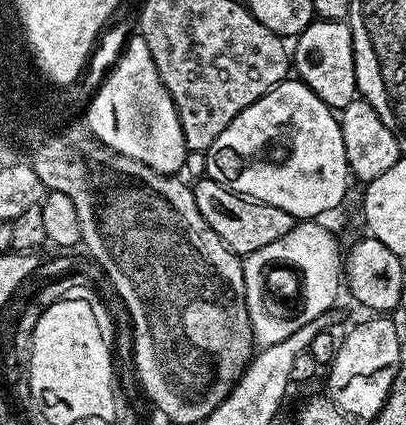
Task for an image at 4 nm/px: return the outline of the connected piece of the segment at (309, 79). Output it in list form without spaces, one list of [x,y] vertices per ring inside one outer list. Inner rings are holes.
[[[312,19],[293,44],[293,72],[332,110],[341,110],[357,98],[353,34],[347,20]],[[295,44],[295,48],[294,48]]]

